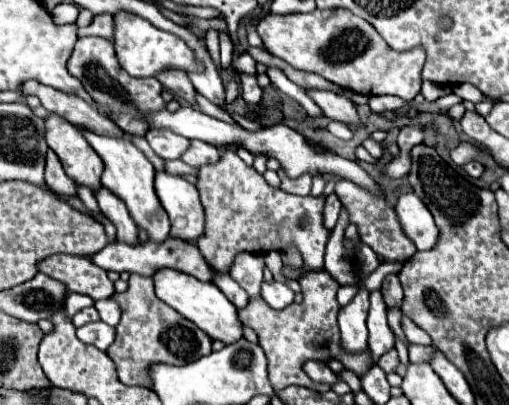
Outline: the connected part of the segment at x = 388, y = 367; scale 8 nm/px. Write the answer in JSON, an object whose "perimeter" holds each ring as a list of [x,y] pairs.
{"perimeter":[[[391,348],[389,352],[385,352],[385,354],[377,360],[377,364],[379,364],[385,372],[395,372],[395,368],[399,366],[399,356],[397,356],[397,350],[395,350],[395,348]]]}

